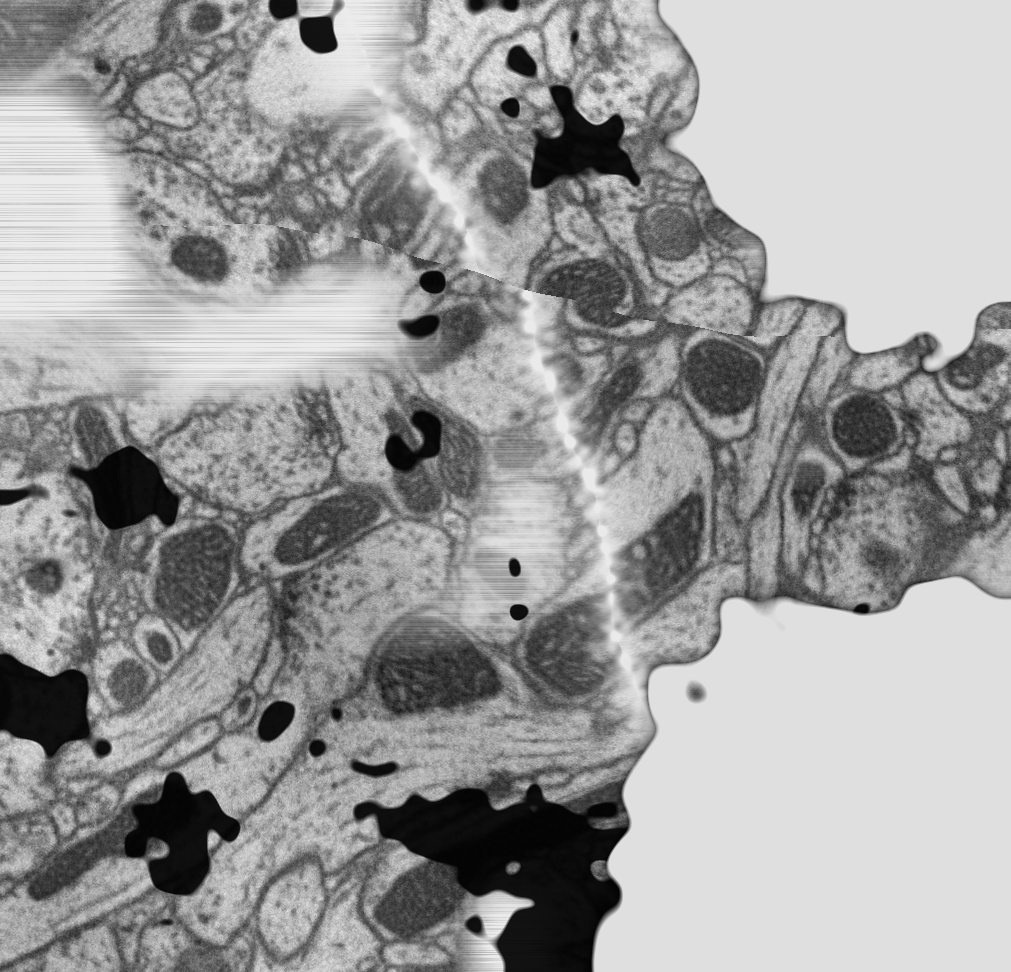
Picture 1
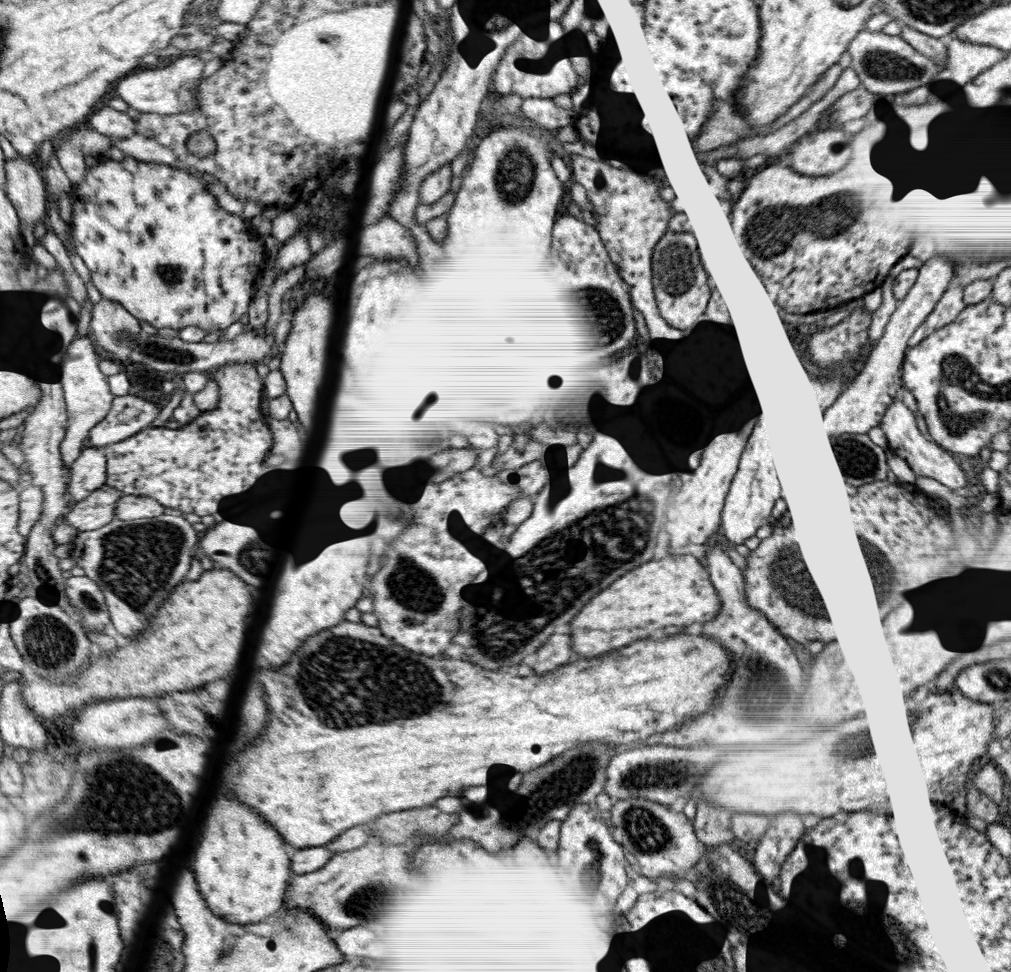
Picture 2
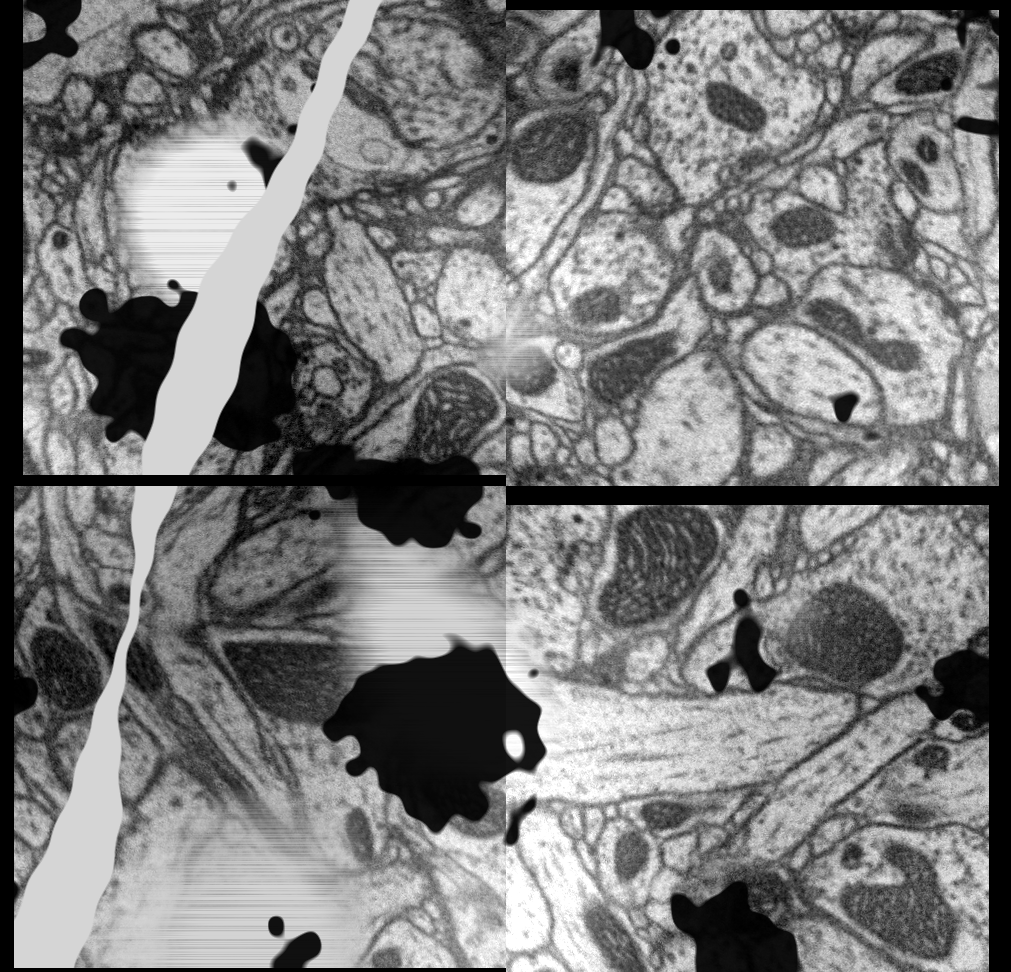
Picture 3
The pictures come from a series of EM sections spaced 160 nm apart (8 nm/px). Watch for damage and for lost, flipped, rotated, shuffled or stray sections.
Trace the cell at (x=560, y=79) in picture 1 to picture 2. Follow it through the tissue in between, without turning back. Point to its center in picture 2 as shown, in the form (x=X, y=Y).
(x=578, y=19)

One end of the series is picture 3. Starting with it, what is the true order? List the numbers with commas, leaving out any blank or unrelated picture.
3, 2, 1

